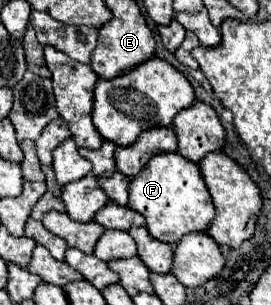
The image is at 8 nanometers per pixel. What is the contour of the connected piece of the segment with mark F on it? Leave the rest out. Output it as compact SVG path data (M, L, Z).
M162 153L148 161L130 183L128 207L142 213L148 231L164 243L178 243L188 233L206 231L214 219L214 205L200 167L178 153Z

